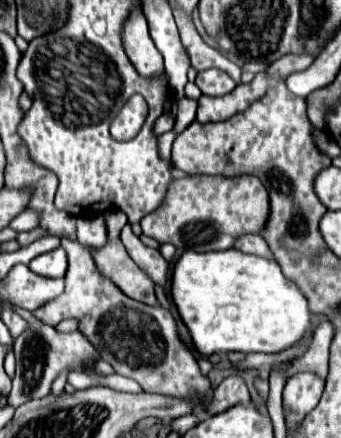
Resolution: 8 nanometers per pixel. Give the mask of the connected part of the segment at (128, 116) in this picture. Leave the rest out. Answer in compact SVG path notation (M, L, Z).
M134 97L132 101L126 101L122 111L116 115L116 119L110 125L110 133L114 139L134 139L138 131L142 129L148 115L148 105L142 101L142 97Z

